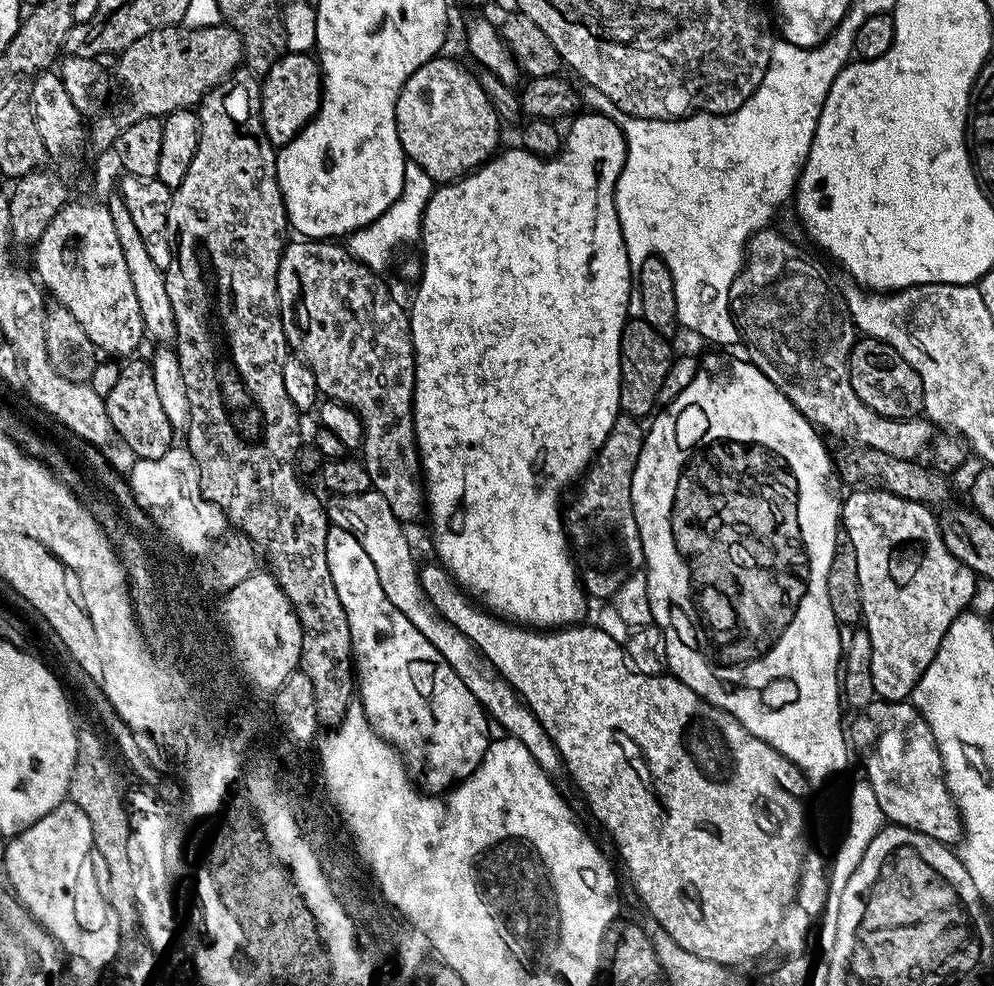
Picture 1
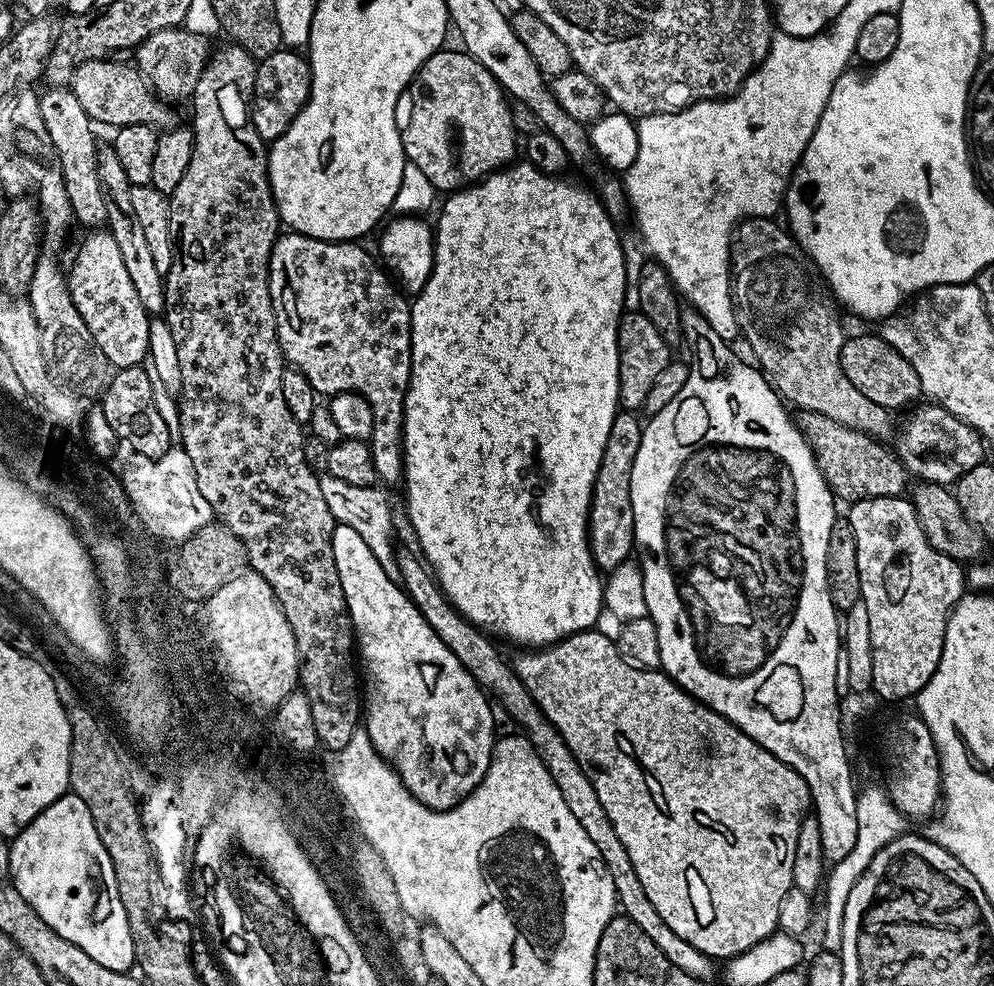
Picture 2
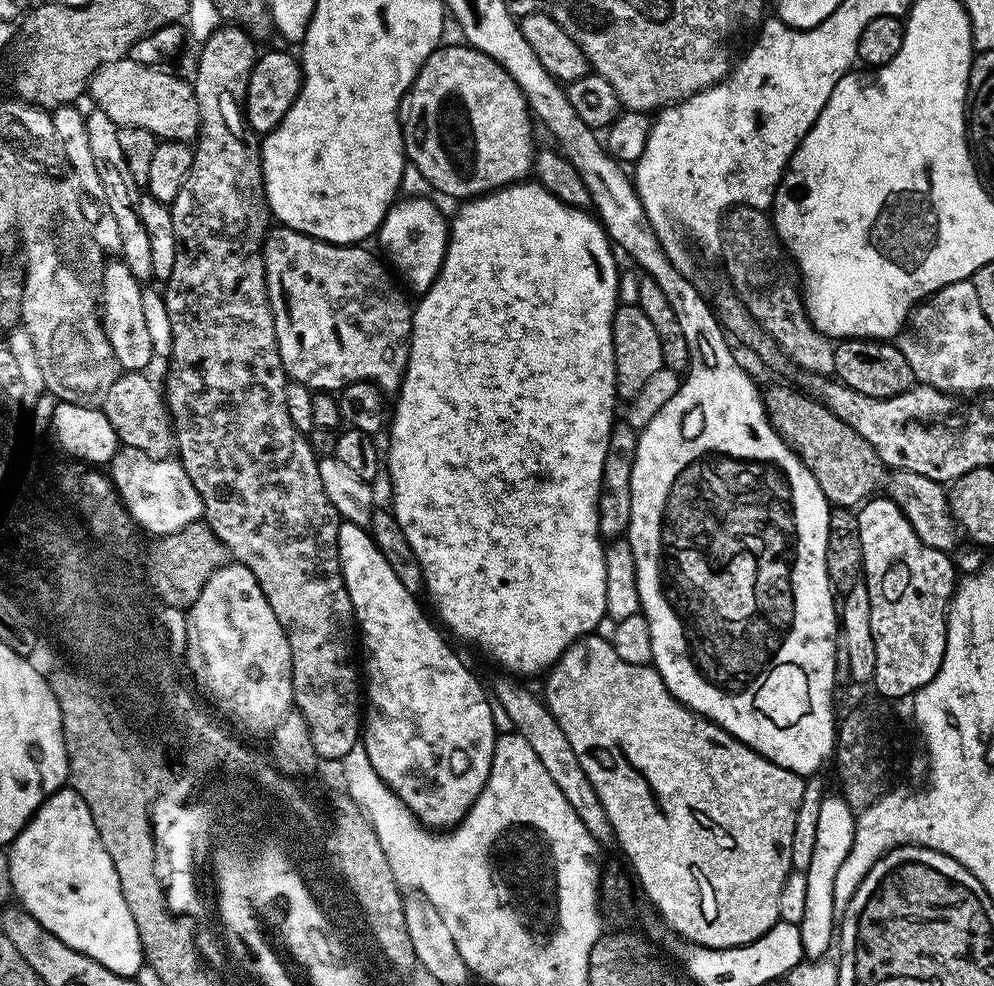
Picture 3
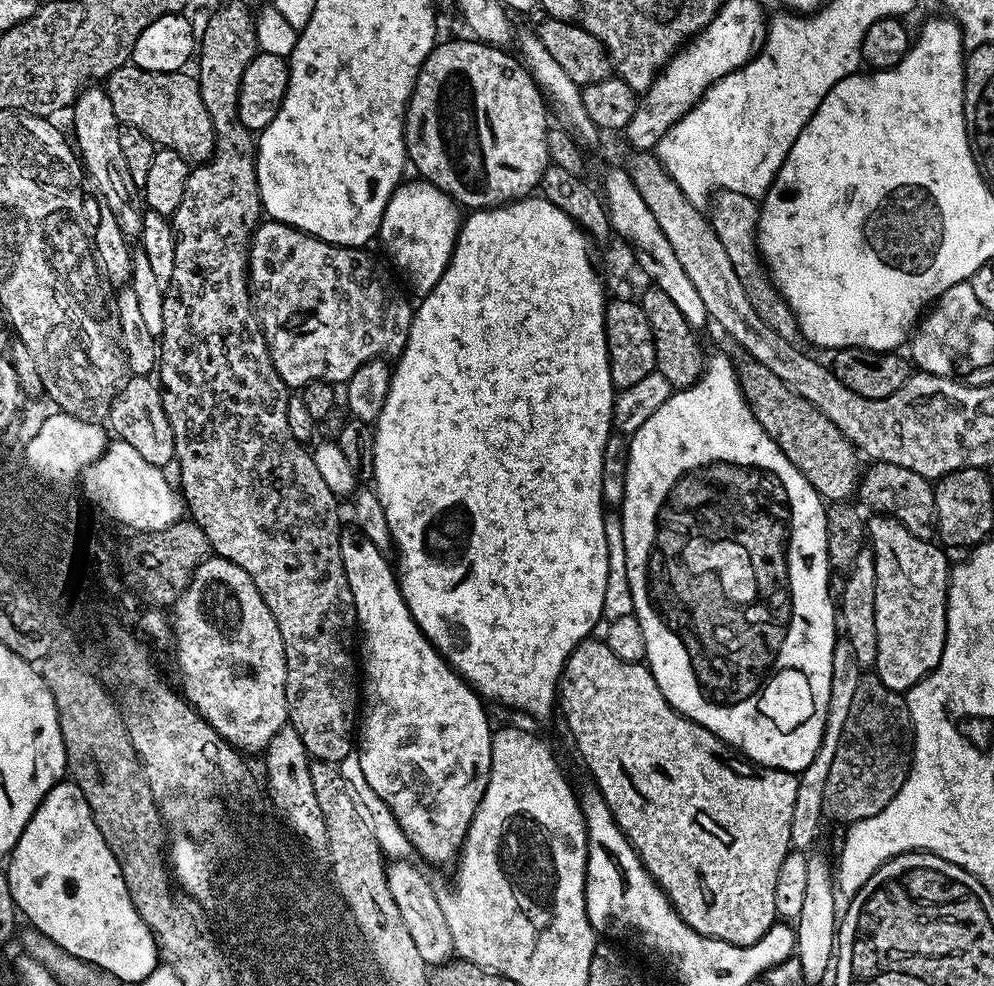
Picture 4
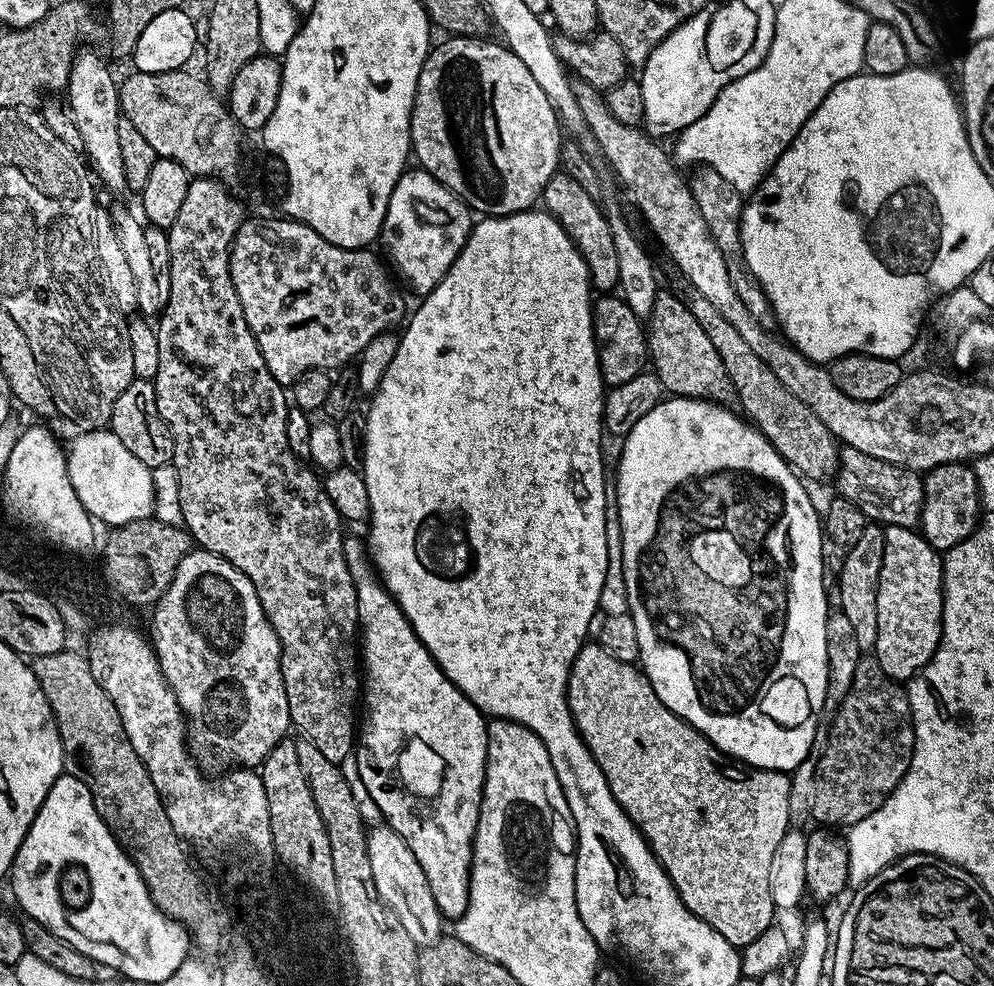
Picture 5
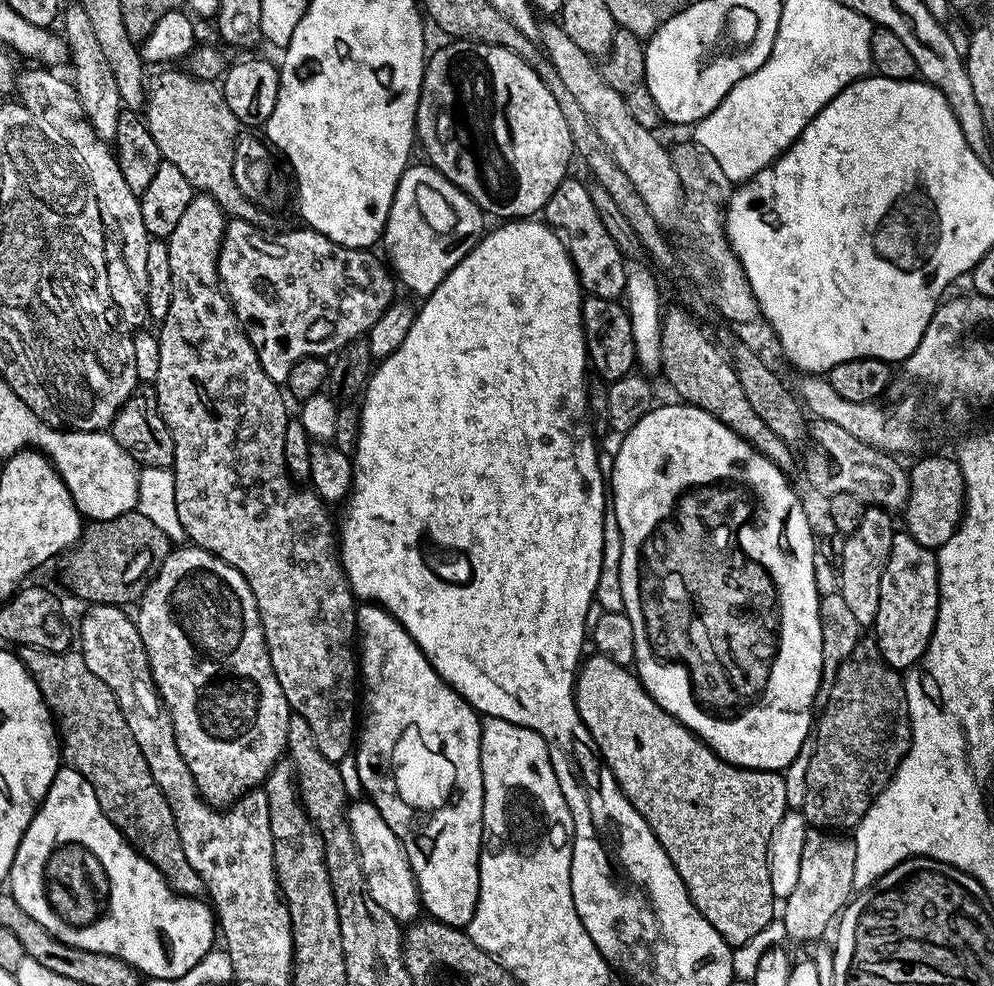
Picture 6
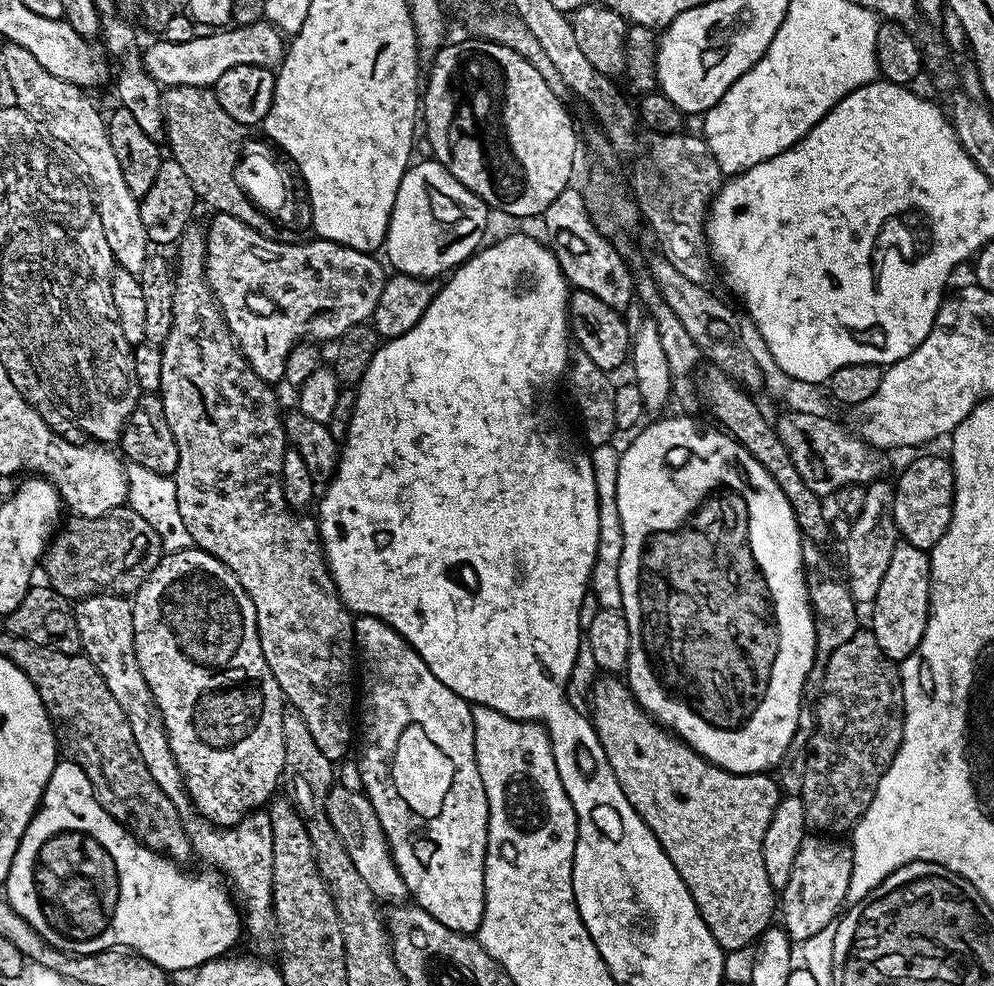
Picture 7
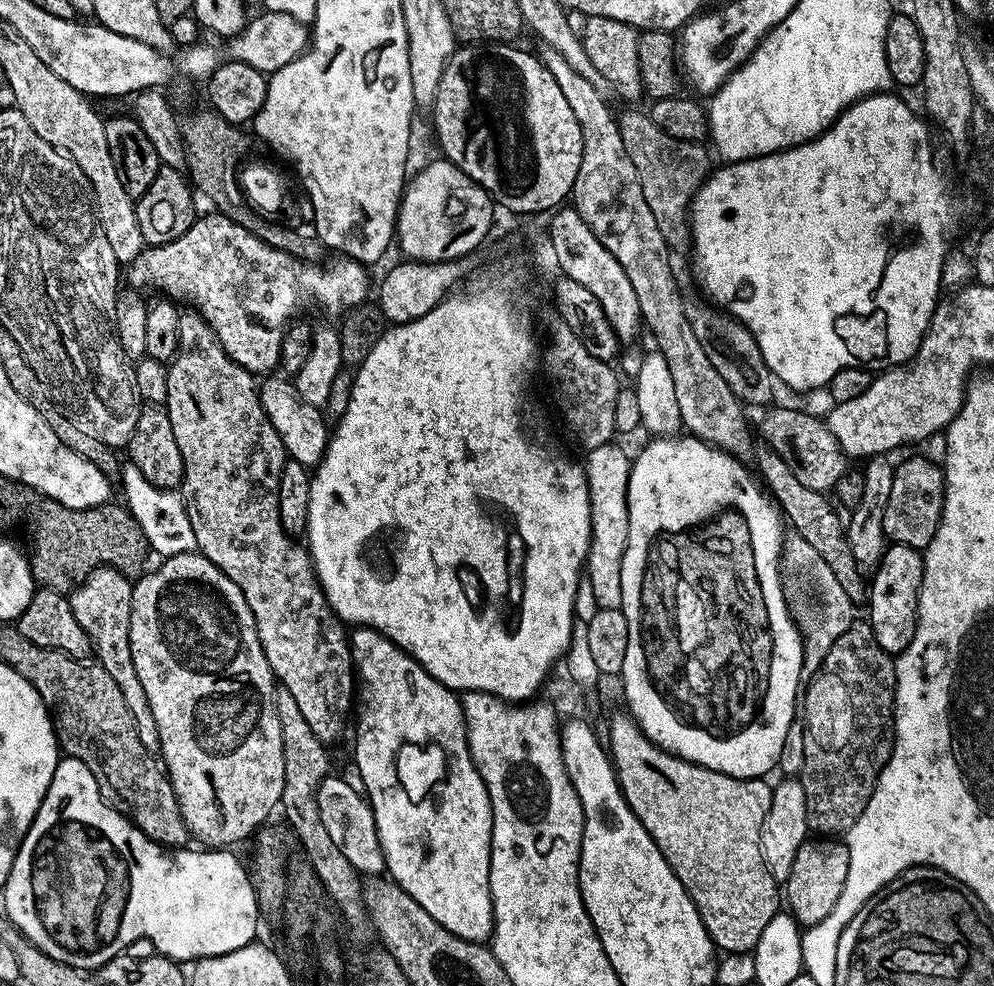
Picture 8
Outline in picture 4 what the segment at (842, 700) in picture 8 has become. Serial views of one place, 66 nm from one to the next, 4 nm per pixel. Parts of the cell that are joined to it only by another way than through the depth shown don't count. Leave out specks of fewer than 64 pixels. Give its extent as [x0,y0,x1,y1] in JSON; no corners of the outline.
[825,674,912,826]

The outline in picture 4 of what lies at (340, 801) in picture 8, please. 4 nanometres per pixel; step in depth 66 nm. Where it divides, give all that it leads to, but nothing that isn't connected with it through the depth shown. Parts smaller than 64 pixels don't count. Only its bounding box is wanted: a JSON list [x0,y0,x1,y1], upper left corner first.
[387,858,454,966]

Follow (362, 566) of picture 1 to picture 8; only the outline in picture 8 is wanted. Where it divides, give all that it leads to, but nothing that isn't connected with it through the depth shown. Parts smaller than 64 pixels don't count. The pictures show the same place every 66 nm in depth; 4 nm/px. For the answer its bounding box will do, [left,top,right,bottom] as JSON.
[350,627,492,944]

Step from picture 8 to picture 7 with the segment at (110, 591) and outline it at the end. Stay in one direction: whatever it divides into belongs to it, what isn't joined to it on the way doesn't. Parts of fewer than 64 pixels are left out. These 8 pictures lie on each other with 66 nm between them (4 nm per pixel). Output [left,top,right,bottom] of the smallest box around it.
[74,592,275,940]

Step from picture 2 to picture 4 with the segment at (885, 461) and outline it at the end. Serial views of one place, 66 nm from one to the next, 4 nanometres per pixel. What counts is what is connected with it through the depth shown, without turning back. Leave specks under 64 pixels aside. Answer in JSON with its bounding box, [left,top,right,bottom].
[730,347,862,502]

